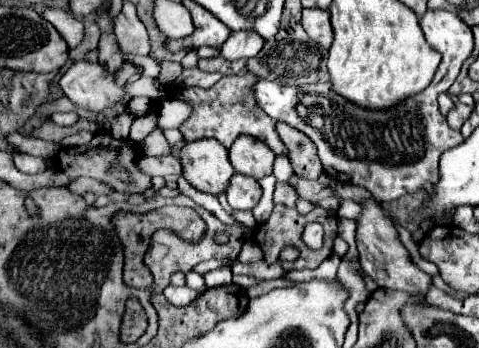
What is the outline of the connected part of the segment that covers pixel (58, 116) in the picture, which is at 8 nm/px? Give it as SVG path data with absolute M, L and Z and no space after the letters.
M54 113L52 117L50 117L56 125L64 125L64 127L70 127L70 125L74 125L80 117L76 115L76 113Z

